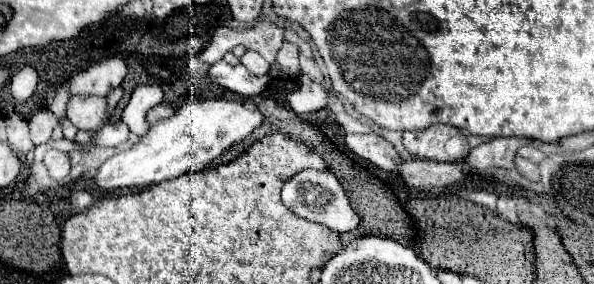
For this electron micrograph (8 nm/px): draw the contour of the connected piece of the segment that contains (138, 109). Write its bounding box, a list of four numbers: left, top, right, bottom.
[121,85,163,137]

